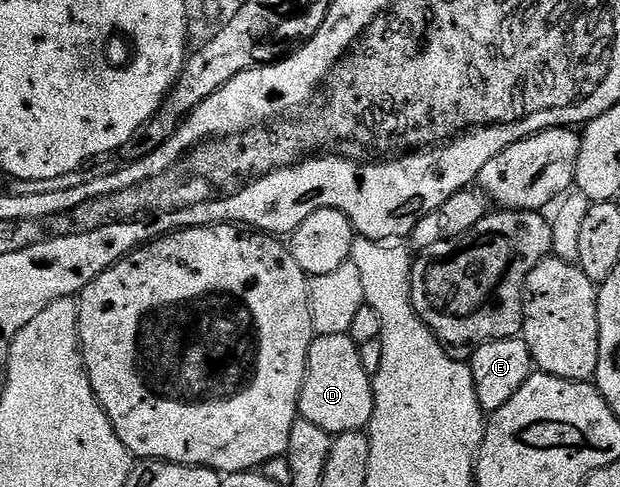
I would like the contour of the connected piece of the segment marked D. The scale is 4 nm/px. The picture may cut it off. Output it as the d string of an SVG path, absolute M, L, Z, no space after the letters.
M321 334L316 337L309 348L307 357L307 375L299 397L299 418L309 424L317 424L329 435L344 434L345 432L366 431L371 424L374 408L374 388L372 375L365 372L361 364L359 346L346 334Z

